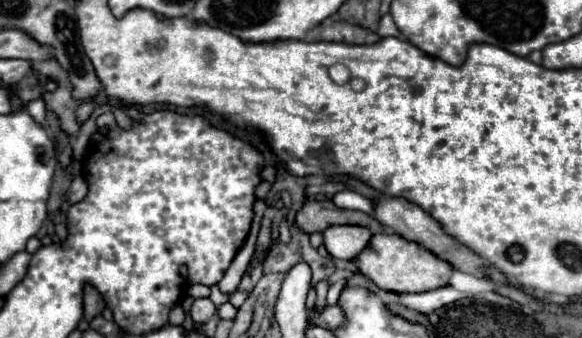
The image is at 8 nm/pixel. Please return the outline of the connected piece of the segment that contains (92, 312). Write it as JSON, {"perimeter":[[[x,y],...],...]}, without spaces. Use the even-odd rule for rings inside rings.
{"perimeter":[[[86,284],[84,286],[84,318],[90,322],[104,308],[106,308],[106,304],[104,304],[100,292],[92,284]]]}

